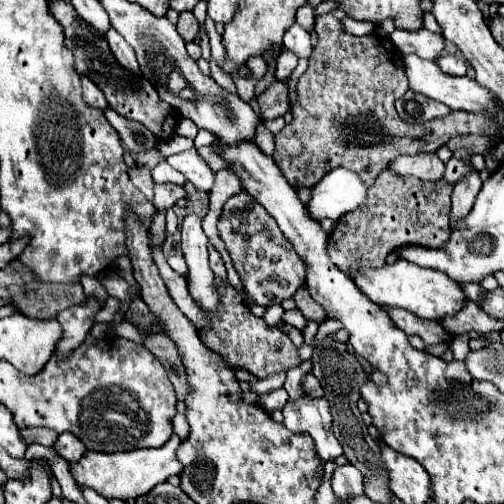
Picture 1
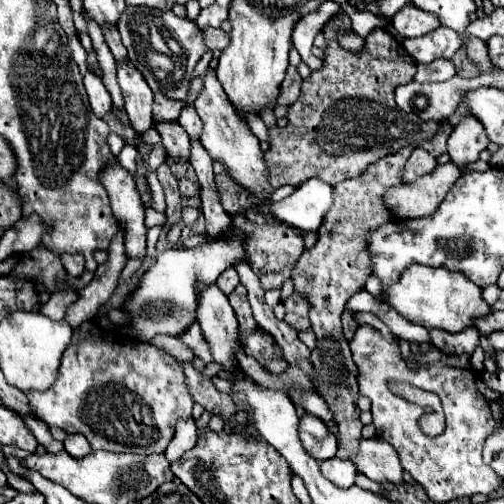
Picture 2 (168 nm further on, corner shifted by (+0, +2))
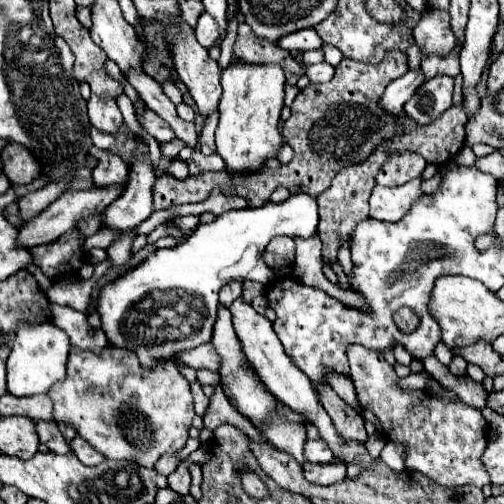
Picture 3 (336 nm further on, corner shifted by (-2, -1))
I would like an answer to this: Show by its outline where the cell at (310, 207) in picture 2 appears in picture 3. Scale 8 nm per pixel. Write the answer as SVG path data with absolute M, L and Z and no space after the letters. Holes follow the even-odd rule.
M292 194L288 200L274 204L268 202L262 208L244 208L230 210L220 214L210 224L200 224L196 232L186 238L176 248L162 248L150 254L140 266L130 270L126 276L120 276L112 284L106 284L98 298L98 314L102 316L102 330L108 336L108 342L134 350L142 358L144 366L150 366L154 358L174 358L176 352L190 350L194 346L210 342L212 326L216 320L218 292L230 280L256 280L270 284L272 270L262 262L262 250L274 236L292 236L292 238L310 238L318 228L318 202L310 194Z

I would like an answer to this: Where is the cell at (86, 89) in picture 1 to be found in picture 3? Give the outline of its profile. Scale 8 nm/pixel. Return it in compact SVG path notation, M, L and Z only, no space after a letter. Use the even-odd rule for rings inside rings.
M92 94L88 100L88 114L90 114L92 126L108 134L114 134L124 124L116 98Z

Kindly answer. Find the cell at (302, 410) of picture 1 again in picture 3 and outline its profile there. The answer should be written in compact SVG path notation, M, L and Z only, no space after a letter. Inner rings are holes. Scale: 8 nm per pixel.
M318 438L318 440L306 440L304 452L306 452L306 458L308 458L308 462L330 464L330 462L334 460L334 456L330 454L330 448L328 448L328 444L326 444L322 438Z

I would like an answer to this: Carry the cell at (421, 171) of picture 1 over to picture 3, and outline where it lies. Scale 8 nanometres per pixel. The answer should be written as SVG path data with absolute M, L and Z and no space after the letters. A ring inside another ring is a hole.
M402 152L398 156L392 156L382 170L378 172L376 182L382 186L402 186L406 184L410 178L418 178L422 176L426 168L426 160L416 154L416 152Z

